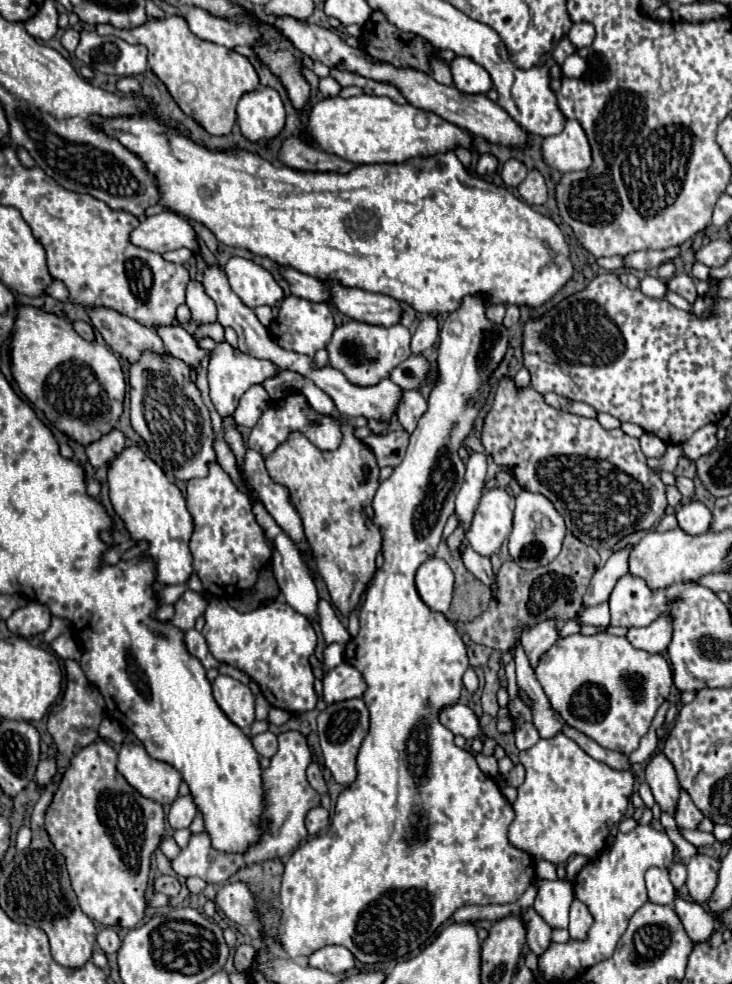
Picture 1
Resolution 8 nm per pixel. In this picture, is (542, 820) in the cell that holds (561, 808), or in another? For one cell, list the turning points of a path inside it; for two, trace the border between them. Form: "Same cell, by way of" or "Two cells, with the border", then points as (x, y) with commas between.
Same cell, by way of (541, 807)

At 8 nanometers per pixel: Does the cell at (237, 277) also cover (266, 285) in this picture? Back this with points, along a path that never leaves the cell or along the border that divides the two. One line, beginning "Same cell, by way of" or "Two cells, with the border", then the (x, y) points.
Same cell, by way of (252, 273)

